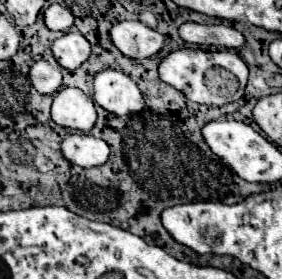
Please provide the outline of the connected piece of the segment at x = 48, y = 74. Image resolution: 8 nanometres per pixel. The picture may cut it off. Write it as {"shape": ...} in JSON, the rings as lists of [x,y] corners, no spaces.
{"shape":[[[38,60],[30,68],[30,82],[40,94],[54,94],[62,86],[62,74],[58,68],[50,66],[46,60]]]}

